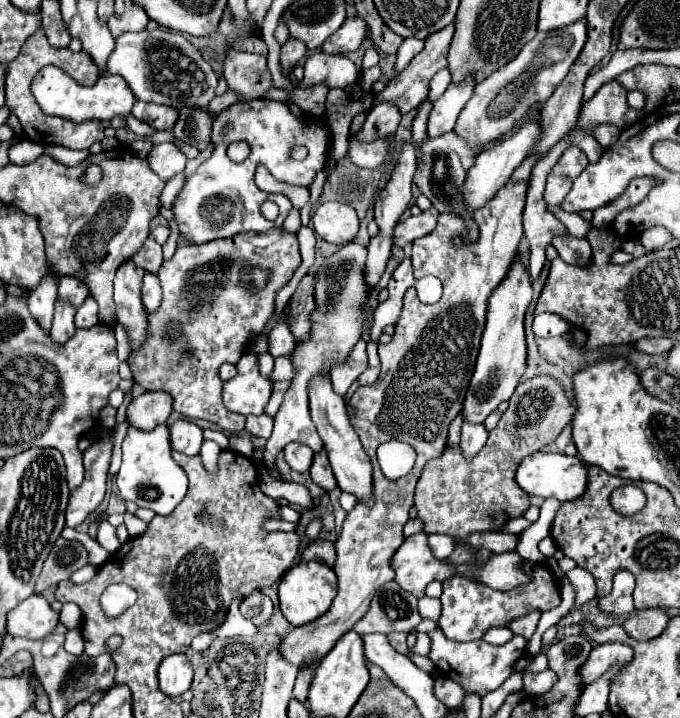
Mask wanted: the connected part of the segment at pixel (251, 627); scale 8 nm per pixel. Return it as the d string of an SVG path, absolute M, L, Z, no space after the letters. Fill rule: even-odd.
M233 600L233 604L231 604L231 608L229 608L229 614L227 614L225 622L211 632L213 638L239 636L239 634L257 634L257 632L259 632L253 622L247 622L247 620L241 616L241 612L239 612L239 600ZM233 604L237 604L237 606L233 606Z

